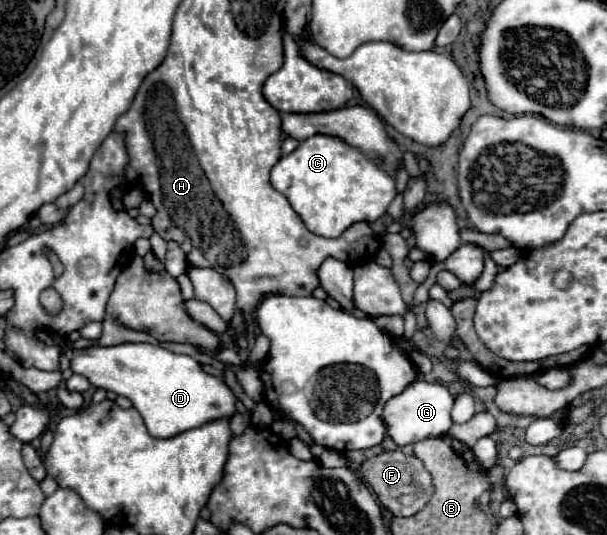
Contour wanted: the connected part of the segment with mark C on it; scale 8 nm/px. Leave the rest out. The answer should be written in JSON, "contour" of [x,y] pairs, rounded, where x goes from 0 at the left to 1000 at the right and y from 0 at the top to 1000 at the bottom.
{"contour":[[[516,252],[496,264],[496,271],[483,286],[463,293],[446,320],[446,346],[473,368],[486,398],[502,413],[506,428],[529,443],[558,443],[565,428],[572,428],[588,413],[605,413],[605,417],[621,413],[624,406],[634,402],[641,379],[654,364],[647,327],[634,323],[621,305],[605,297],[588,275],[572,271],[565,260],[545,252]]]}

